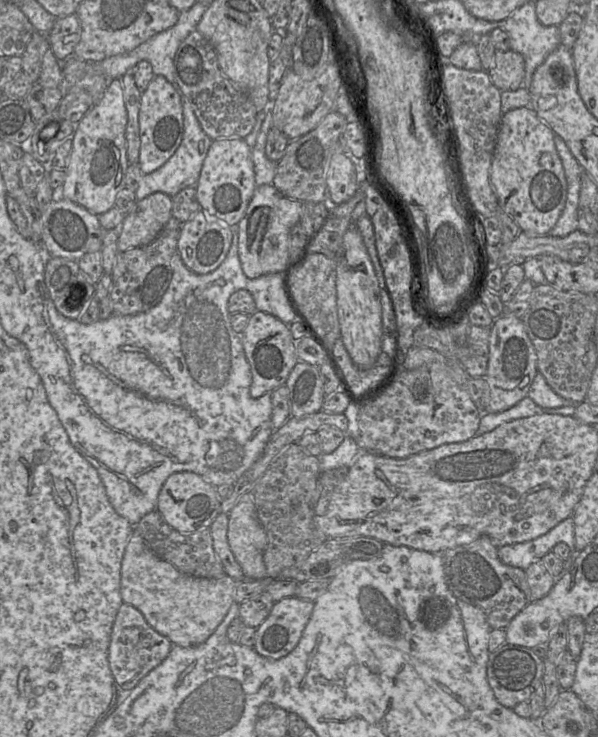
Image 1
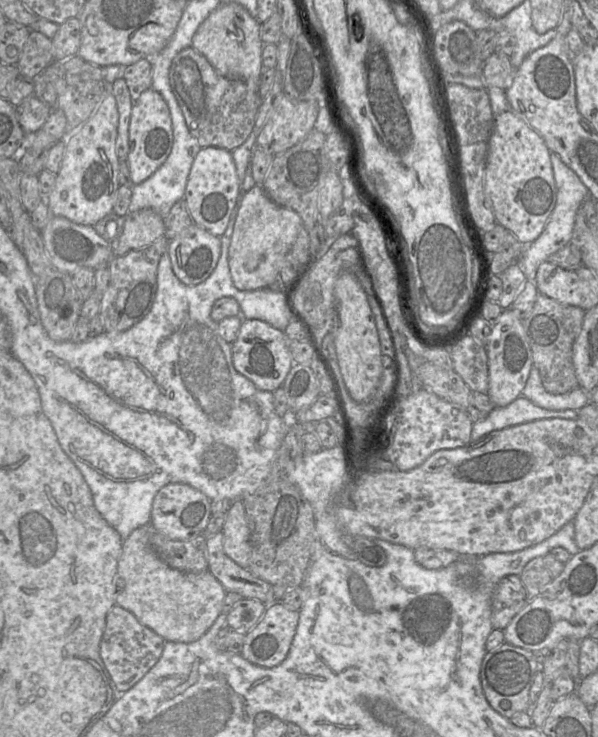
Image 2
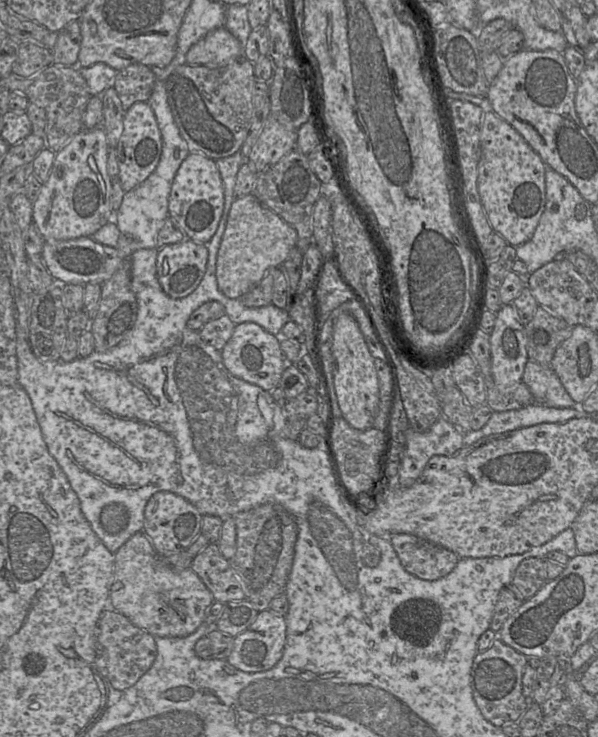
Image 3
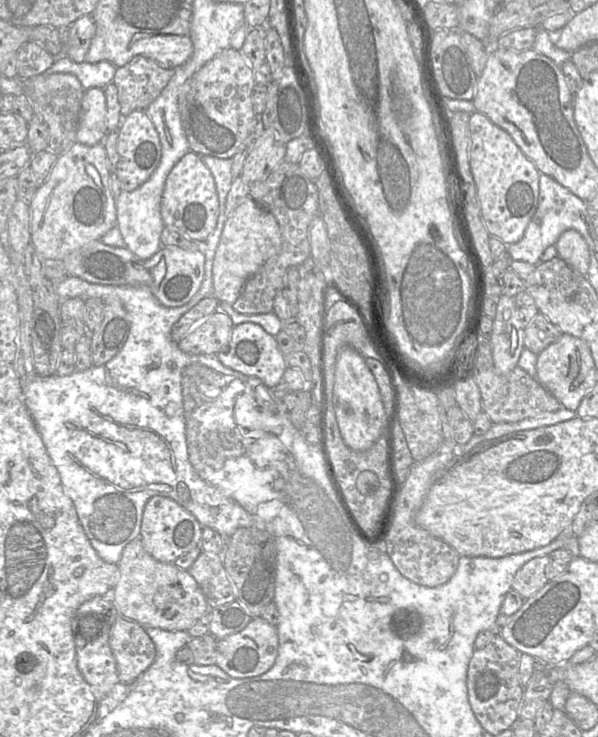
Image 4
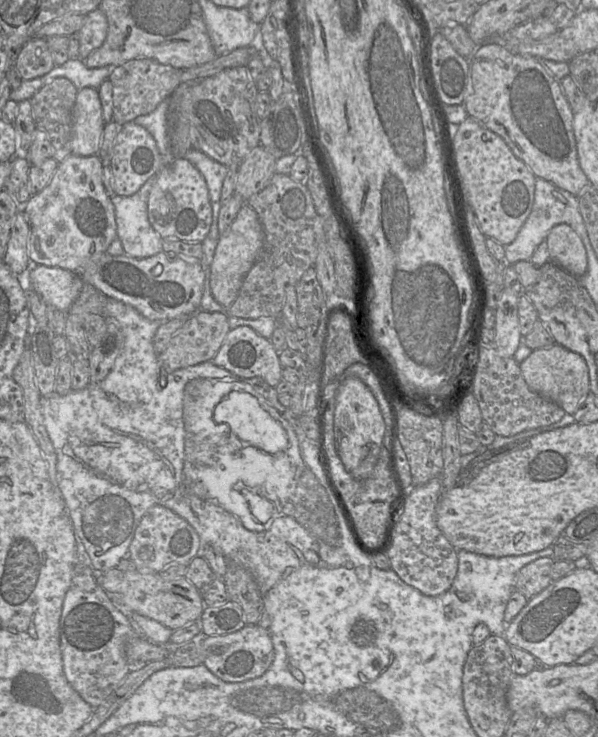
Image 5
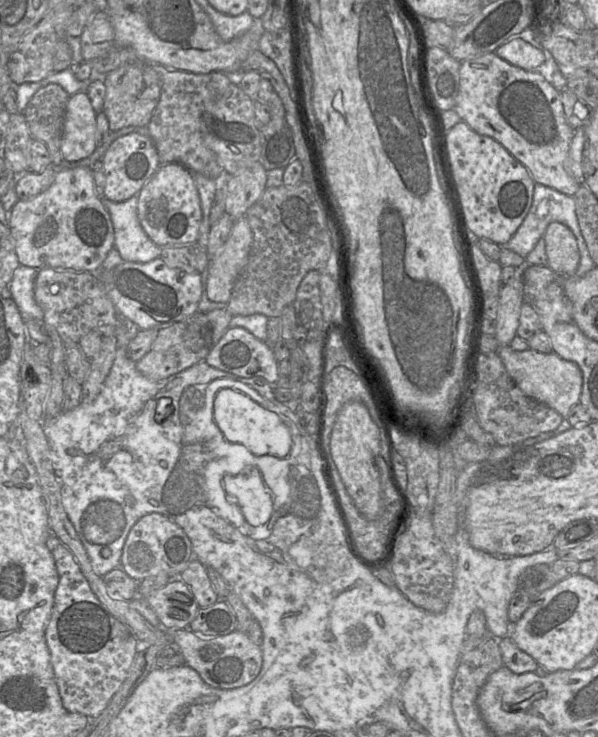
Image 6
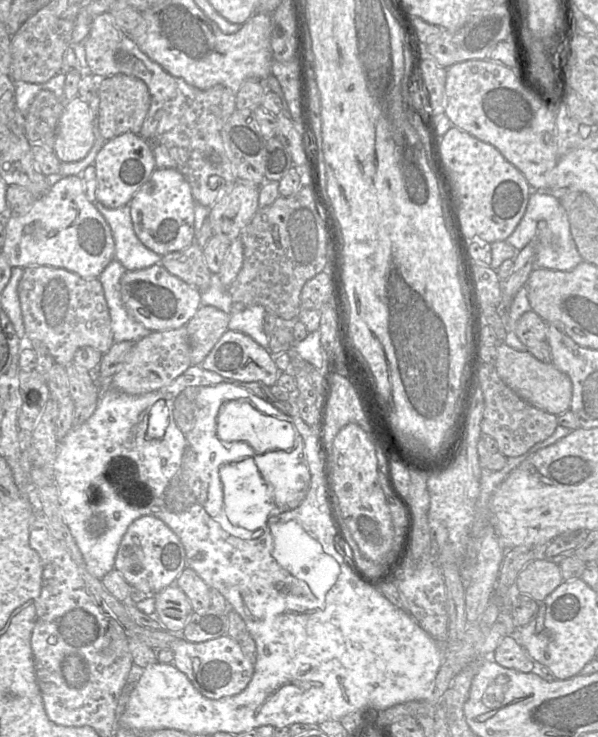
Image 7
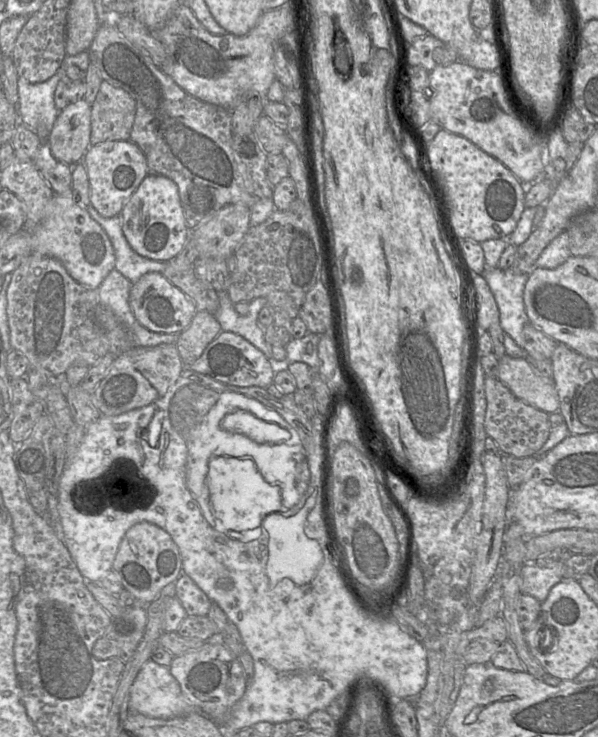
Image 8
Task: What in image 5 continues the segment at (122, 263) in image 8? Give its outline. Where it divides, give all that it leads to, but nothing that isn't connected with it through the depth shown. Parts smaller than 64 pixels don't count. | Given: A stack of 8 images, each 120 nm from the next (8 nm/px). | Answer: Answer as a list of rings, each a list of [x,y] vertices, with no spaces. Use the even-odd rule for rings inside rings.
[[[155,176],[150,177],[130,196],[110,195],[114,206],[116,237],[121,241],[124,253],[133,258],[148,258],[162,251],[162,238],[148,220],[148,196]]]

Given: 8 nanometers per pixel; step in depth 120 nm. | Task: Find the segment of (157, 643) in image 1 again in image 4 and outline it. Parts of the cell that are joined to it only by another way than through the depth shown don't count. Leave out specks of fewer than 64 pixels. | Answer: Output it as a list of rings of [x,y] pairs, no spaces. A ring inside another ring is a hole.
[[[118,615],[109,644],[116,661],[120,683],[132,685],[154,662],[156,649],[143,626]]]

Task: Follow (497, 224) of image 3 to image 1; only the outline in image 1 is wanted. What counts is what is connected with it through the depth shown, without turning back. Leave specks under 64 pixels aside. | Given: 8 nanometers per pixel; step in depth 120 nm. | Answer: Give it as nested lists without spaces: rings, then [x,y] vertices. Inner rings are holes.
[[[521,107],[502,114],[490,166],[489,179],[498,206],[527,235],[547,235],[556,224],[567,197],[567,182],[554,144],[551,128],[538,118],[531,107]]]

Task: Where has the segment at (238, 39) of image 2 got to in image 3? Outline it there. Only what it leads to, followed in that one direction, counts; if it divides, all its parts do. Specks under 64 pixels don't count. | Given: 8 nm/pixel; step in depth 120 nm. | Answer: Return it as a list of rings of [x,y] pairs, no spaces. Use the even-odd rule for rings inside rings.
[[[220,27],[193,44],[186,54],[186,61],[190,65],[219,67],[239,56],[244,56],[243,46],[226,27]]]

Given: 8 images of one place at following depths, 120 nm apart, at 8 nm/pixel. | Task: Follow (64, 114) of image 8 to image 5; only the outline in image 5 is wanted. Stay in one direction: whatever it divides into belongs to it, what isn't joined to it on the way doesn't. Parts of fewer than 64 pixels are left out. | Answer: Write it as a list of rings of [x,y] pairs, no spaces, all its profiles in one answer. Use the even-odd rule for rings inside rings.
[[[90,87],[78,90],[72,111],[71,153],[79,156],[97,154],[104,124],[98,90]]]

